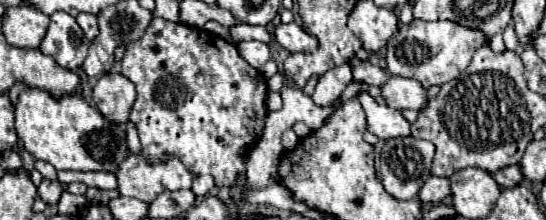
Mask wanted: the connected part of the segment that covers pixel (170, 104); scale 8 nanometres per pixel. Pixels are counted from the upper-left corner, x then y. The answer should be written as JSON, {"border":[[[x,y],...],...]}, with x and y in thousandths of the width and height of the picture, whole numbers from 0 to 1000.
{"border":[[[282,82],[264,164],[245,200],[234,200],[220,291],[223,336],[249,391],[249,455],[238,509],[238,545],[253,582],[260,691],[267,718],[286,745],[293,736],[297,700],[322,700],[352,800],[385,791],[392,800],[399,855],[429,845],[436,791],[451,773],[458,682],[480,618],[491,527],[487,364],[469,309],[451,291],[432,209],[370,127]]]}

